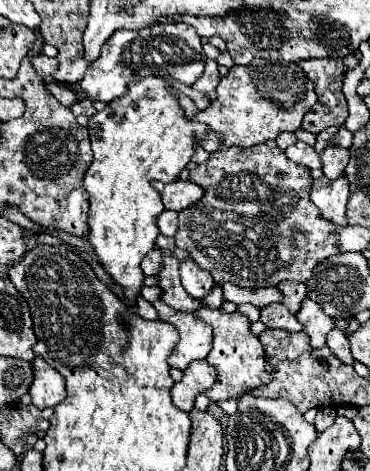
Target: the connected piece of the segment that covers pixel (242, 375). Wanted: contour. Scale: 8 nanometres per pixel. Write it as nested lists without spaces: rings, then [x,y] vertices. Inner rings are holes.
[[[197,308],[193,312],[197,318],[213,326],[213,346],[211,352],[207,354],[207,360],[211,366],[217,370],[217,380],[215,384],[205,392],[213,402],[217,400],[229,400],[229,398],[239,398],[245,392],[251,392],[257,386],[263,386],[271,380],[269,372],[265,370],[265,352],[263,344],[259,342],[257,336],[249,332],[249,320],[241,312],[221,312],[221,310],[211,310],[211,308]]]

